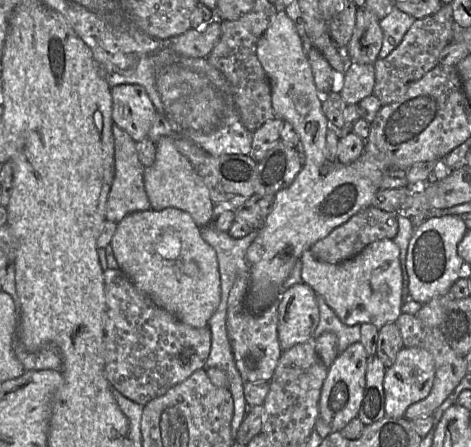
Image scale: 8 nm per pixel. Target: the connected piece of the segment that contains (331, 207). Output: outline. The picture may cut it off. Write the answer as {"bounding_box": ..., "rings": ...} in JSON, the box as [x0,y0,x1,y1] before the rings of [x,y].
{"bounding_box":[245,10,394,314],"rings":[[[285,10],[277,12],[273,23],[259,39],[257,56],[270,80],[272,107],[276,118],[290,122],[299,136],[299,150],[303,153],[303,165],[294,181],[275,194],[272,210],[257,230],[256,238],[246,251],[245,257],[250,272],[245,306],[253,314],[260,314],[273,303],[278,302],[281,286],[305,250],[310,249],[315,242],[326,237],[333,229],[362,209],[372,206],[374,197],[380,190],[384,173],[394,168],[390,167],[390,158],[386,155],[374,155],[367,151],[351,164],[343,164],[328,155],[326,134],[329,122],[322,109],[323,96],[315,85],[308,55],[303,50],[302,38]]]}

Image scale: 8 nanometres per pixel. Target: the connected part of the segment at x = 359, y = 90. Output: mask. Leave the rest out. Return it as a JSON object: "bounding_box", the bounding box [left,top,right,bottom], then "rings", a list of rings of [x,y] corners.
{"bounding_box":[335,62,375,105],"rings":[[[348,62],[344,75],[335,87],[347,105],[359,104],[365,97],[373,94],[375,84],[374,64]]]}

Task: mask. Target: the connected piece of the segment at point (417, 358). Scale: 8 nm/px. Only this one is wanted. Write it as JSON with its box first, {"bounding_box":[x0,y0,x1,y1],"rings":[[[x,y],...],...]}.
{"bounding_box":[383,347,435,417],"rings":[[[403,347],[397,354],[394,364],[386,369],[383,388],[385,396],[385,414],[387,417],[405,416],[407,408],[426,398],[432,388],[435,376],[433,356],[420,347]]]}

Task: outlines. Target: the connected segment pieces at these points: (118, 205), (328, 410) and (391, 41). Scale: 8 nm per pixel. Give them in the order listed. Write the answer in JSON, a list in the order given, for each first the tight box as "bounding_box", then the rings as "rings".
[{"bounding_box":[106,124,151,223],"rings":[[[116,124],[112,126],[114,137],[114,178],[106,204],[106,220],[118,223],[126,215],[136,212],[149,210],[151,208],[145,187],[144,169],[141,164],[136,149],[136,142],[131,136]]]},{"bounding_box":[319,342,368,431],"rings":[[[360,342],[348,346],[329,366],[319,399],[319,417],[332,431],[340,431],[352,419],[358,417],[366,385],[368,355]]]},{"bounding_box":[379,4,415,58],"rings":[[[393,4],[386,17],[380,20],[383,39],[379,58],[386,58],[401,43],[415,20],[414,17],[399,10]]]}]

